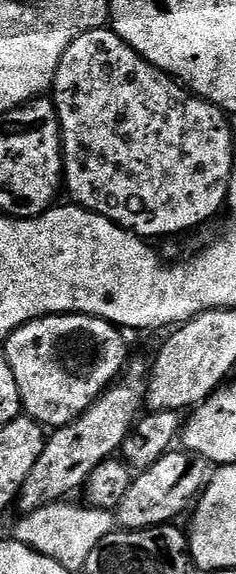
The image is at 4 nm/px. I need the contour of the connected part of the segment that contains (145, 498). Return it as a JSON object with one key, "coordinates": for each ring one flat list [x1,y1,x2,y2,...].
{"coordinates":[[170,450,159,462,150,468,138,471,123,502,115,509,115,524,126,532,138,532,144,528,159,528,162,524,176,521,176,516,185,507,198,499,199,493,207,483,207,461,202,456,194,456,184,450]]}

